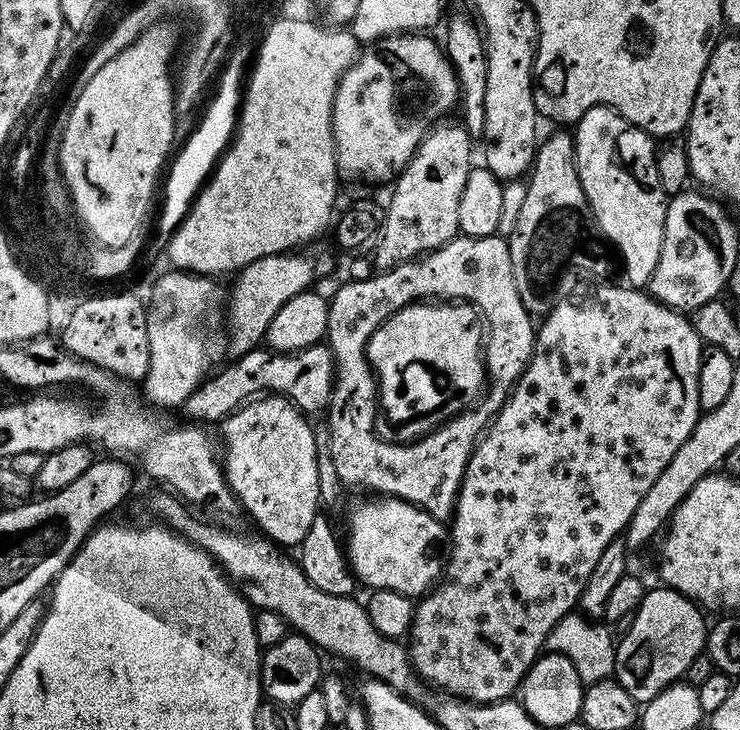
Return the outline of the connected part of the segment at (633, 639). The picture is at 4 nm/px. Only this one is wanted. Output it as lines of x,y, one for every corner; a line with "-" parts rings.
649,587
645,591
642,602
627,625
628,633
619,637
616,645
614,679
626,686
638,702
647,702
667,684
677,683
685,675
689,661
698,658
706,648
705,613
696,601
670,587
659,587

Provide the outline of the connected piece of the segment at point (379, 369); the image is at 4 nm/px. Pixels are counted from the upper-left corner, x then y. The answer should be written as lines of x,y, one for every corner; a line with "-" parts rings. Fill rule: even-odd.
417,302
406,305
402,310
395,312
386,323
378,326
368,343
368,362
372,365
372,370
376,374
376,387
378,389
378,408
392,424
412,424
415,420
420,420
423,416
428,416
431,412
437,412
440,418
451,418
457,412
471,408
480,399
486,388
486,365
484,354
486,348
486,332
482,327
482,317
472,305
463,302

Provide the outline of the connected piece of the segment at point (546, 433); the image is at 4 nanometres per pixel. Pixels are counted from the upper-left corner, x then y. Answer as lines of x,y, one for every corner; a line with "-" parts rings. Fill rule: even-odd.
601,283
597,287
601,288
593,294
592,300
584,300
581,304
553,303
552,309
539,321
536,328
536,345
530,362
524,367
524,373
472,449
456,499
456,511
450,517
452,553
449,556
447,553
446,556
446,579
437,583
415,605
418,620
412,620
410,638
418,638
420,642
410,642
407,645
412,668
417,676
425,685
432,687
433,684
436,687
433,689
441,693
459,696
461,700
471,700
474,704
493,704
495,700
509,699
515,693
512,691
515,688
517,691
523,685
528,669
541,655
556,623
579,605
583,588
603,550
612,539
627,529
630,518
634,518
634,510
638,510
642,498
646,498
646,490
650,490
658,474
662,474
662,470
670,466
670,458
678,454
700,420
702,409
698,402
698,370
702,341
698,338
691,319
685,313
658,303
639,287
608,283

